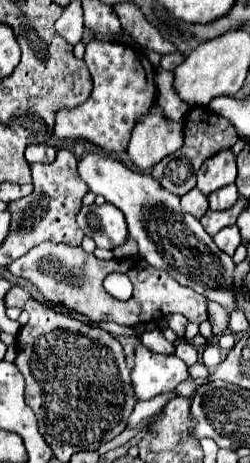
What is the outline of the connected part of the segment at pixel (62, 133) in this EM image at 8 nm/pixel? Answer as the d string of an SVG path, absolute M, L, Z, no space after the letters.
M92 39L86 43L84 63L94 81L92 95L86 103L56 113L54 133L58 139L90 141L108 153L126 151L134 125L156 103L156 69L142 53L134 51L132 47L106 39Z

